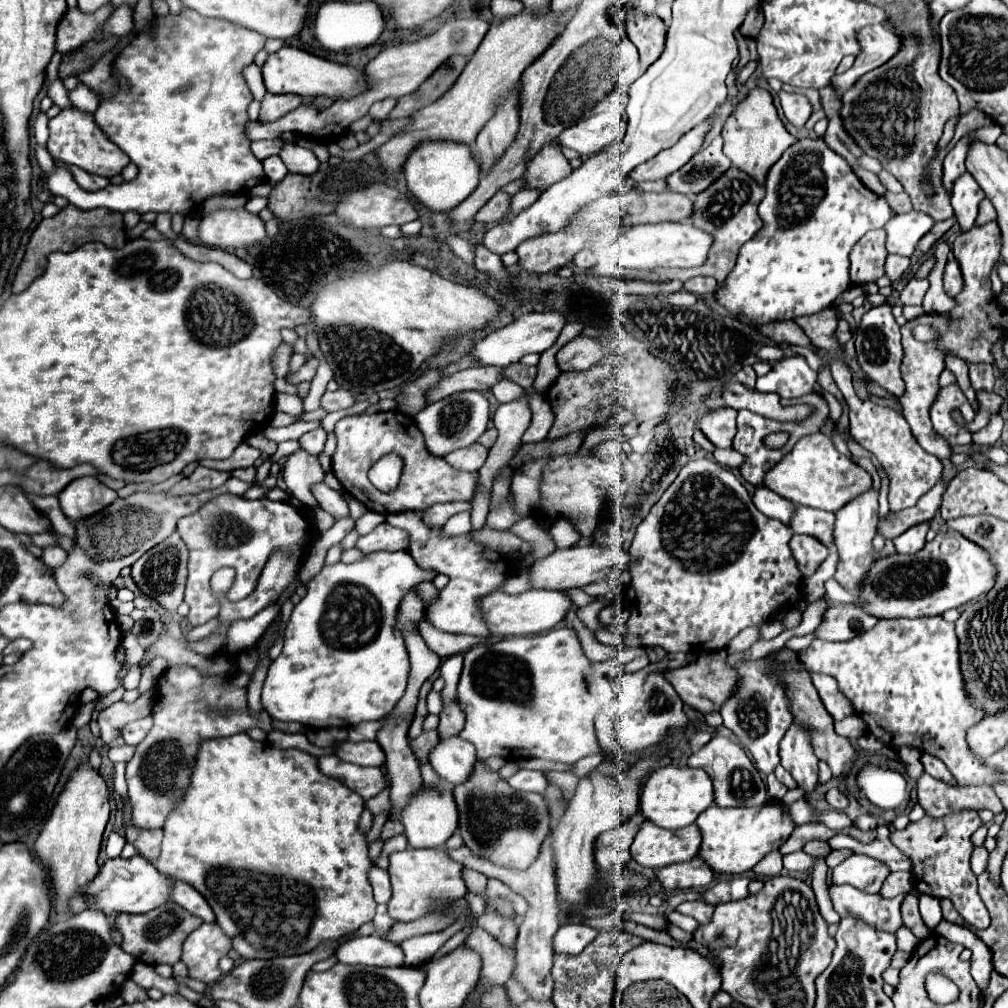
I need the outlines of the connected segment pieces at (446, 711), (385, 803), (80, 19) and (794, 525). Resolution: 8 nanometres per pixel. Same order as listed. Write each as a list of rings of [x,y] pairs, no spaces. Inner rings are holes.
[[[457,701],[445,705],[441,715],[439,715],[439,727],[437,727],[439,737],[447,739],[447,737],[453,737],[453,735],[459,735],[463,725],[465,725],[465,715],[463,715],[461,707],[457,705]]]
[[[389,789],[381,791],[381,795],[369,799],[369,803],[365,803],[365,805],[373,815],[379,815],[379,813],[387,815],[387,811],[389,811]]]
[[[111,3],[103,5],[95,13],[83,13],[79,7],[67,9],[61,21],[57,23],[57,51],[69,53],[73,49],[79,49],[85,41],[97,41],[99,39],[99,27],[101,23],[111,15]]]
[[[795,507],[789,527],[795,533],[805,533],[821,539],[827,547],[833,547],[833,519],[835,515],[829,511],[819,511],[811,507]]]

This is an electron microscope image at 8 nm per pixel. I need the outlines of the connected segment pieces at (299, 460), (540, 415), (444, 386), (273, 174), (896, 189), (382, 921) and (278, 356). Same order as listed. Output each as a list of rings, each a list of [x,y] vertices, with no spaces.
[[[297,449],[291,453],[283,465],[283,479],[289,487],[289,493],[297,497],[307,507],[317,507],[317,501],[313,499],[313,493],[309,487],[325,477],[325,471],[319,463],[317,455],[307,453],[305,449]]]
[[[533,395],[529,405],[533,411],[533,421],[523,435],[523,443],[539,443],[547,439],[547,433],[553,425],[553,413],[551,413],[549,403],[545,403],[543,395]]]
[[[469,367],[453,375],[441,377],[439,383],[433,387],[433,391],[427,391],[425,399],[427,403],[435,403],[459,391],[469,391],[469,389],[485,391],[485,389],[491,389],[499,379],[503,379],[499,367]]]
[[[269,157],[263,161],[263,167],[265,167],[265,175],[269,181],[273,183],[279,183],[289,171],[285,167],[285,163],[281,161],[281,157]]]
[[[881,171],[881,173],[879,173],[879,181],[881,181],[881,185],[883,185],[887,191],[891,191],[891,193],[901,193],[901,191],[903,191],[901,183],[899,183],[893,175],[889,175],[887,171]]]
[[[377,905],[377,913],[373,917],[373,923],[375,923],[375,933],[383,933],[387,931],[395,921],[389,919],[389,913],[387,913],[387,905]]]
[[[281,343],[277,347],[277,351],[273,353],[273,369],[275,369],[277,377],[285,377],[287,375],[291,355],[293,355],[293,345],[289,345],[289,343]]]

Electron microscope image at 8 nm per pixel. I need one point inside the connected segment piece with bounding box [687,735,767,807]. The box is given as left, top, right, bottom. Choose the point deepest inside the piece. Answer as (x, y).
(737, 783)

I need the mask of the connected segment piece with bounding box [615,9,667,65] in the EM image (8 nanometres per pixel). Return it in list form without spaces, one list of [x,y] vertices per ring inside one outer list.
[[[629,9],[625,15],[615,15],[615,19],[623,21],[629,39],[637,45],[641,61],[651,65],[657,59],[665,45],[665,29],[667,25],[655,15],[643,15],[639,9]]]

